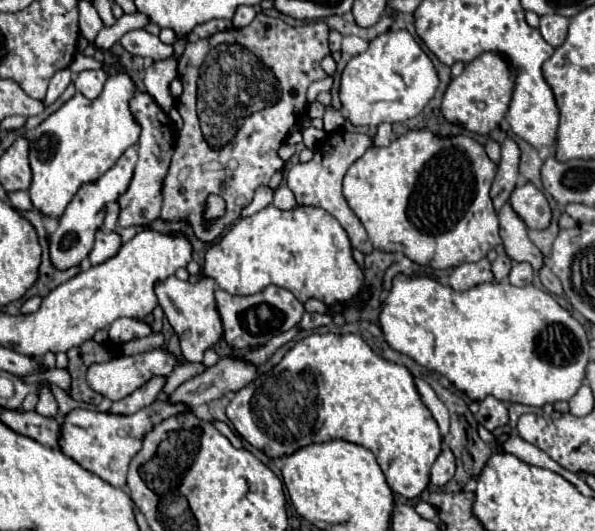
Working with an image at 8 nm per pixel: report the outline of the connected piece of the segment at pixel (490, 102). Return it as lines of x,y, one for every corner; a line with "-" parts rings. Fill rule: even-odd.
487,51
465,65
463,73
459,77
453,77
445,97
441,111
451,123
459,123
469,131
475,131
479,135
489,135
507,113
507,107
511,103
511,95
515,89
515,73
509,69
507,61
495,53

